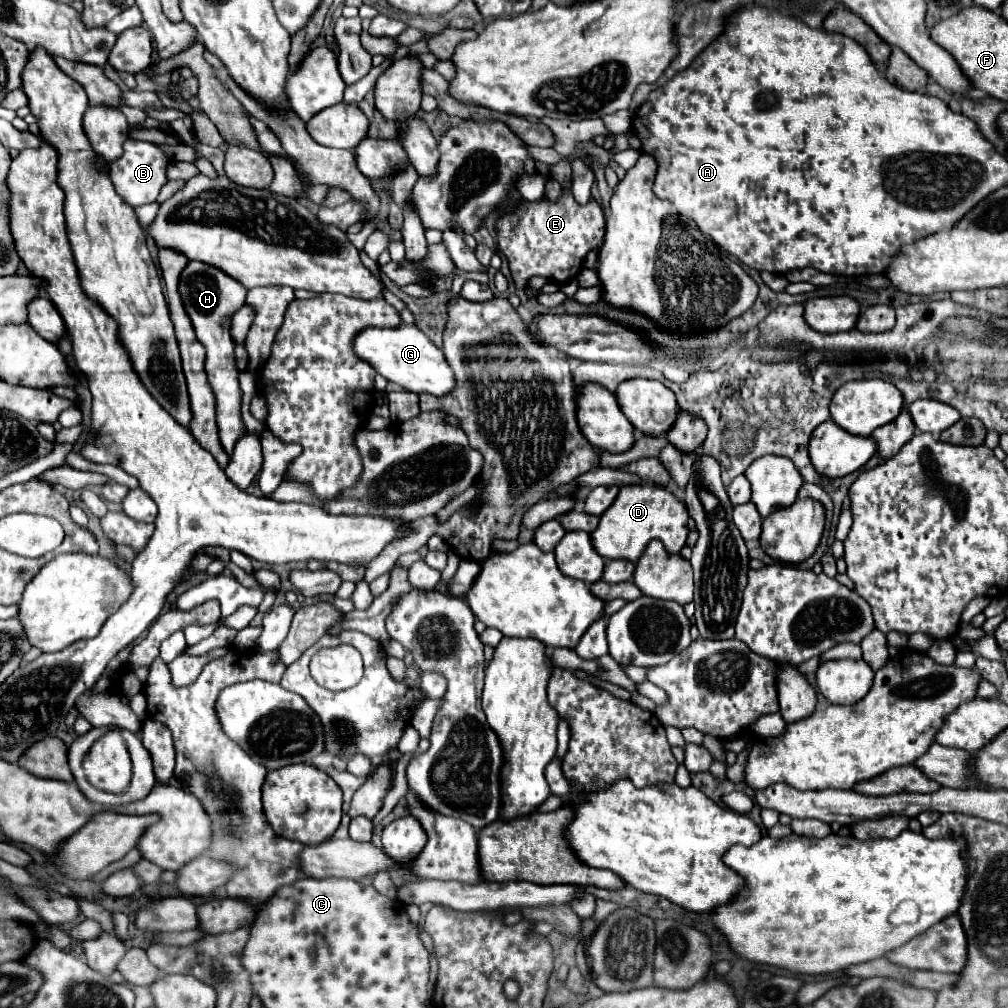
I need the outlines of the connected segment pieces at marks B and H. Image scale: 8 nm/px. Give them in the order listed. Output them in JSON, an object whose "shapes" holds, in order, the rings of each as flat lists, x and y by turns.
{"shapes":[[[128,139,124,143,124,155,110,169,110,179,116,187,116,193,128,205,132,205,132,207,146,205,146,203,156,201,160,187,166,183,166,165,168,165,168,157,160,147,156,147,154,143,148,143,148,141]],[[190,261,182,271,180,295,186,307,186,313,192,319,198,341,206,347,206,375,208,383,216,397,216,423,218,435,224,451,230,455,238,439,246,435,246,425,242,421,242,391,238,387,238,371,234,365,234,339,230,335,232,315,246,303,248,289,242,287,236,279,226,275,214,265,204,261]]]}

